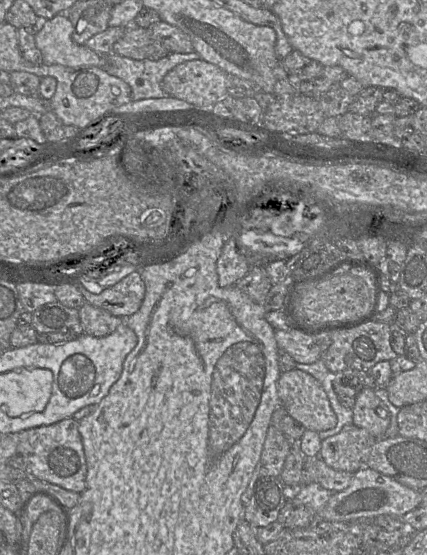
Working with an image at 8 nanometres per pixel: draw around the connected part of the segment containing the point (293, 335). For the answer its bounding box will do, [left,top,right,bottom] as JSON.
[275,328,323,364]

